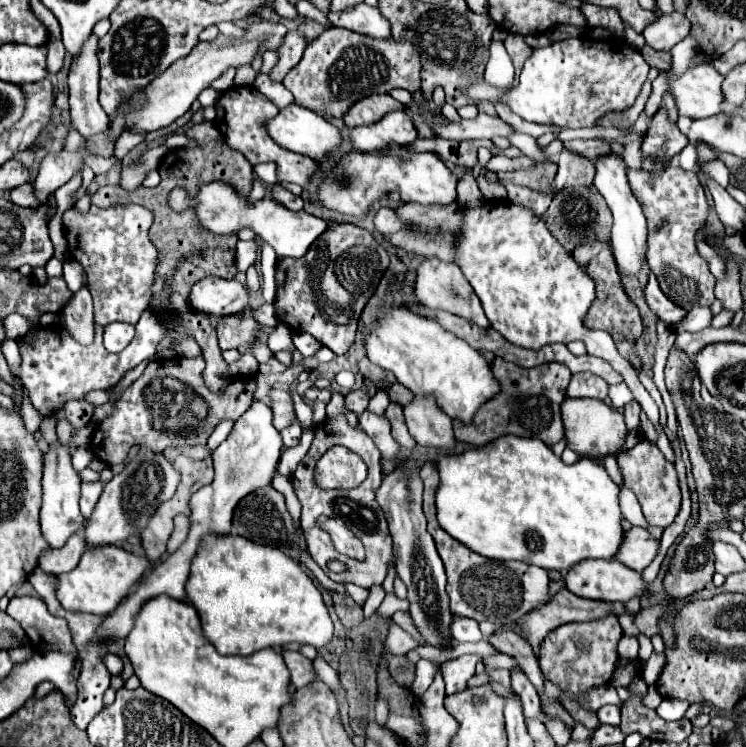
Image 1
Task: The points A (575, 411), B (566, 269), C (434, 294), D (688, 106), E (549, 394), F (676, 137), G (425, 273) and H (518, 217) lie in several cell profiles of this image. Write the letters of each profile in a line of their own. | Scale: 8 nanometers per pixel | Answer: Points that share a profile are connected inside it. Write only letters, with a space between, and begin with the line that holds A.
A
B H
C G
D
E
F

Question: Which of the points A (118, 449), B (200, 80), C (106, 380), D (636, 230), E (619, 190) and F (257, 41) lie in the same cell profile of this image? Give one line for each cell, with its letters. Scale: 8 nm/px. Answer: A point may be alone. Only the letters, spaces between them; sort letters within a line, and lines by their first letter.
A
B F
C
D E

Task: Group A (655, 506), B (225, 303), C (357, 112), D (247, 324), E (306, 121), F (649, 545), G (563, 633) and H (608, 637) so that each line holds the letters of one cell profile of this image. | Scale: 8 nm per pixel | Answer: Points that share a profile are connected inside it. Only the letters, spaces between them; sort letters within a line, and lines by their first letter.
A
B
C
D
E
F
G H

